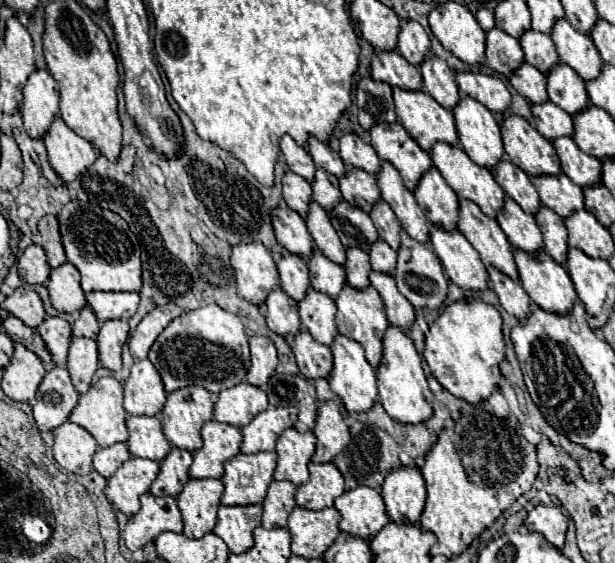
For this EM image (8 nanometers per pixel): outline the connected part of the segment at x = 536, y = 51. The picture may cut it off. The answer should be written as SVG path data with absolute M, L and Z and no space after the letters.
M527 29L519 41L525 53L525 61L531 61L531 65L535 65L541 73L547 73L555 63L559 63L551 35Z

